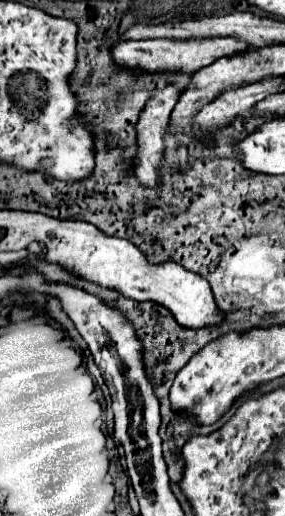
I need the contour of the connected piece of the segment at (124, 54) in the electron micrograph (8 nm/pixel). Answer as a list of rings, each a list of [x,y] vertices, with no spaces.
[[[205,38],[205,40],[185,40],[185,42],[179,42],[179,40],[141,40],[141,42],[125,40],[113,48],[113,58],[117,64],[123,64],[127,68],[143,68],[147,72],[169,70],[169,72],[193,74],[199,68],[213,64],[221,56],[231,56],[235,52],[243,52],[245,48],[247,48],[247,44],[243,40],[235,40],[235,38]]]

